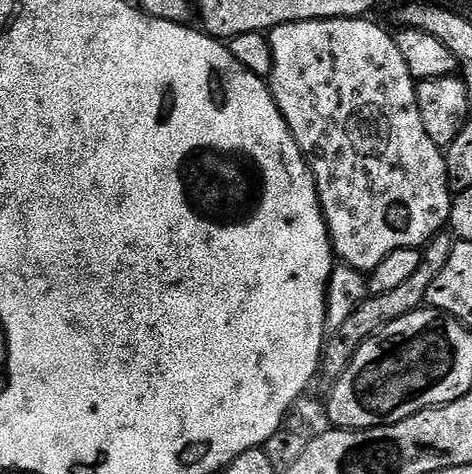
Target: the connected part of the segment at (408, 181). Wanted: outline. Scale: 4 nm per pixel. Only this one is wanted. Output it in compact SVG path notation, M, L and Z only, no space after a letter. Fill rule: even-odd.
M372 18L364 19L316 19L291 25L279 25L268 32L269 46L273 48L273 68L267 76L269 92L273 94L275 105L283 113L303 157L313 174L317 186L317 196L321 202L321 211L325 215L325 223L329 227L329 240L333 242L336 258L346 267L354 267L356 271L368 273L373 271L387 253L395 253L395 249L404 247L420 248L428 244L434 235L442 234L443 228L450 222L454 196L449 190L449 178L445 168L445 156L442 148L427 137L423 130L423 117L419 117L419 101L417 100L417 83L411 69L407 69L407 61L403 61L403 53L399 53L399 45L392 34L388 35Z

